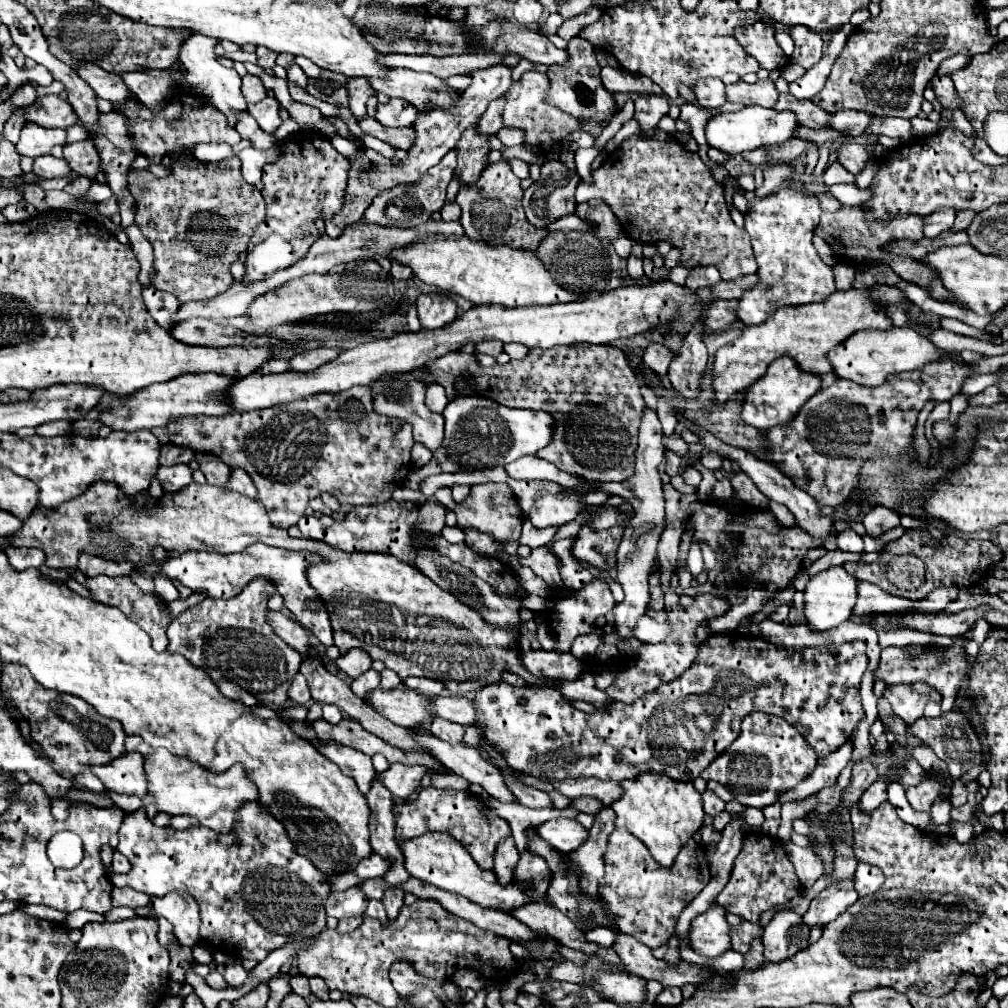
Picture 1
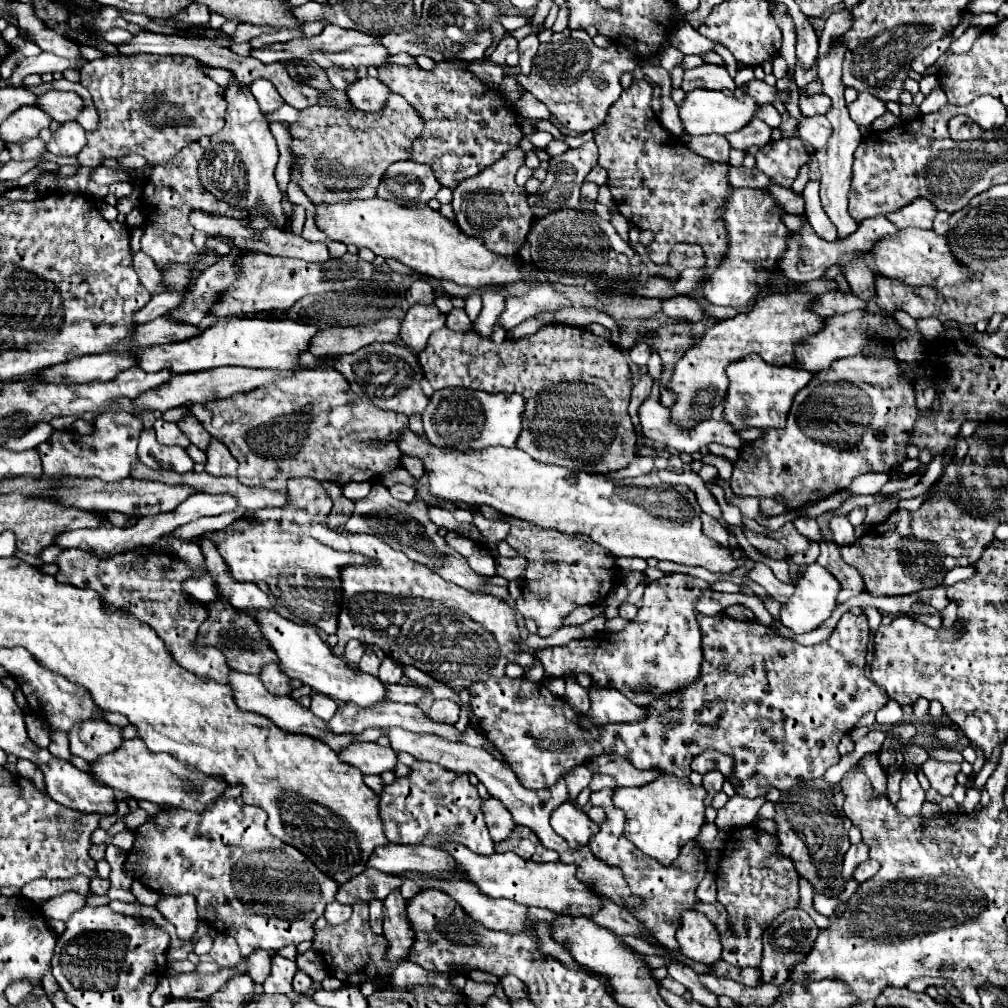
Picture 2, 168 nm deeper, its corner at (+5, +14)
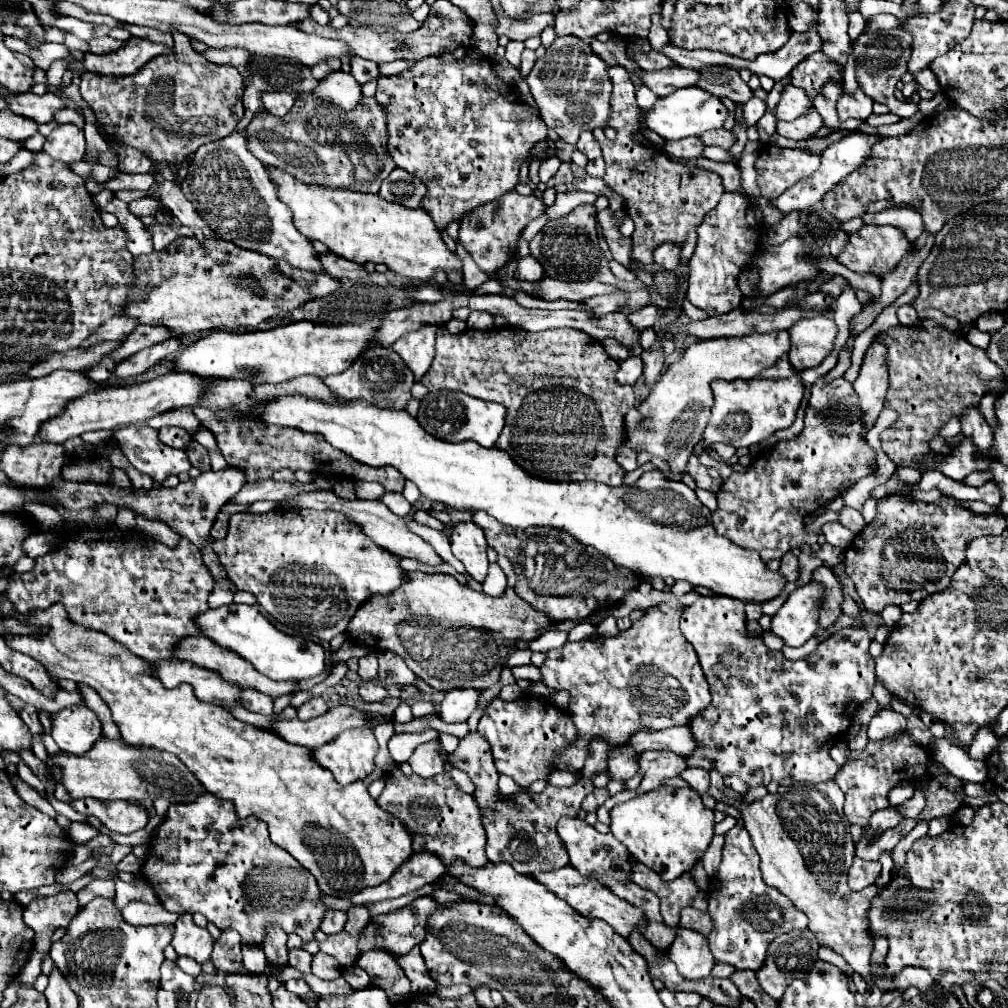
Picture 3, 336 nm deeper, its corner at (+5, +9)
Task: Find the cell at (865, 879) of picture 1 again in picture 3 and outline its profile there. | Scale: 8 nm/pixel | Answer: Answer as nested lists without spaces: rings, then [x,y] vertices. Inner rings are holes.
[[[854,858],[848,870],[848,886],[852,890],[864,890],[866,886],[874,884],[880,876],[880,862],[864,862],[862,858]]]

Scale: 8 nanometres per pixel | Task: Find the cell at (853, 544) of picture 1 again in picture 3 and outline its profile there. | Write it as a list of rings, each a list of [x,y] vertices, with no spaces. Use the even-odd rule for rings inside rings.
[[[828,522],[822,526],[822,534],[824,534],[824,540],[832,546],[840,546],[840,548],[848,548],[852,544],[852,538],[854,534],[844,528],[840,522]]]

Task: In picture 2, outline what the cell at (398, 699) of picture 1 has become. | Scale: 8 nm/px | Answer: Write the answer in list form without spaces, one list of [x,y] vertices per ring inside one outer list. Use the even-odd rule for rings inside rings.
[[[266,609],[258,611],[254,619],[260,623],[262,635],[278,653],[282,671],[292,679],[300,679],[302,683],[310,685],[316,693],[322,693],[340,701],[352,701],[362,707],[378,705],[380,701],[386,701],[386,685],[378,677],[368,677],[368,673],[360,673],[358,669],[352,669],[342,657],[334,655],[318,635],[316,627],[292,623],[280,617],[278,613],[266,611]]]

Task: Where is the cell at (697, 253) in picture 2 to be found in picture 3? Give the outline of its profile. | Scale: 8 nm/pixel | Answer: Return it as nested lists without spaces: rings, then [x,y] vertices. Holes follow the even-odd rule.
[[[662,244],[654,250],[654,262],[664,270],[676,270],[680,266],[680,246],[676,244]]]

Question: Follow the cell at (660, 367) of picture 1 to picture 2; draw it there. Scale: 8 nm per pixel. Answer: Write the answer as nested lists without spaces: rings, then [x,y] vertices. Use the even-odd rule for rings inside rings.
[[[636,343],[634,349],[630,351],[630,359],[636,363],[636,365],[646,365],[648,359],[650,359],[650,347],[646,343]]]

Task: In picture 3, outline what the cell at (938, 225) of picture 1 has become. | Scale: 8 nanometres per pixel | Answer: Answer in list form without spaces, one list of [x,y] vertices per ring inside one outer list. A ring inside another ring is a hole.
[[[882,210],[880,214],[864,214],[866,224],[888,224],[904,232],[908,242],[914,242],[924,232],[924,222],[916,210]]]

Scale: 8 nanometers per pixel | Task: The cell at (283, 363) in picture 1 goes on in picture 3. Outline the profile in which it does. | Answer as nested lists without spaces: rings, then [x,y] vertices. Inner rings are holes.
[[[372,348],[366,354],[362,354],[342,374],[326,376],[324,384],[342,400],[364,398],[366,402],[372,402],[374,406],[380,406],[380,408],[402,410],[406,406],[406,402],[412,398],[410,388],[414,384],[414,376],[406,370],[402,358],[394,350],[390,350],[390,348]]]

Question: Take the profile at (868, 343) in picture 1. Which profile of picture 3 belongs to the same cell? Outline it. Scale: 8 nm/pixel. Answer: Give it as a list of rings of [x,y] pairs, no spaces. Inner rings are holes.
[[[824,314],[816,318],[802,318],[796,326],[788,328],[788,334],[792,334],[792,350],[788,352],[788,358],[794,370],[802,372],[810,366],[818,366],[834,348],[836,332],[834,320]]]

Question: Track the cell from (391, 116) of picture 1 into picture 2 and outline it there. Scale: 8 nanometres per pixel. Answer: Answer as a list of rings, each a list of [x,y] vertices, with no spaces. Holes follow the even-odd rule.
[[[372,77],[358,79],[346,91],[352,105],[364,113],[380,111],[384,107],[384,101],[388,101],[388,93],[392,93],[388,89],[388,85],[384,85],[380,79],[372,79]]]

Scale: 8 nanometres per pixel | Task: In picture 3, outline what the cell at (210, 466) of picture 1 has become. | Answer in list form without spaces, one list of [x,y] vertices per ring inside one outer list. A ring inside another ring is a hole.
[[[180,408],[180,410],[168,410],[168,414],[160,416],[166,426],[180,426],[184,430],[188,430],[190,434],[194,434],[200,428],[200,422],[194,418],[192,408]]]

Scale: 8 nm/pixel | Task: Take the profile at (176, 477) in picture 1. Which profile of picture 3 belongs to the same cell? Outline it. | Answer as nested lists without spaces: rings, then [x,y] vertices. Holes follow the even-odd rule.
[[[144,422],[116,430],[114,440],[122,448],[128,462],[136,470],[148,474],[156,484],[164,482],[172,474],[178,476],[180,472],[188,472],[192,468],[184,450],[164,446],[158,438],[158,430]]]

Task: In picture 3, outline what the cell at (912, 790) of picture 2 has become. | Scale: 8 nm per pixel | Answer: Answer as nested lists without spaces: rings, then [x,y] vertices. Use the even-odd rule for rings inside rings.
[[[892,806],[884,808],[884,810],[878,810],[876,814],[872,814],[868,826],[862,830],[862,838],[864,838],[864,834],[882,834],[884,830],[894,828],[900,820],[902,820],[902,816]]]

